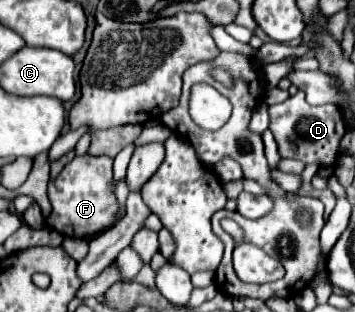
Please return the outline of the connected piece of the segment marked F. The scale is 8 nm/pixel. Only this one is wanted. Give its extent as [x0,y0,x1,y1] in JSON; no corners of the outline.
[47,156,119,238]

